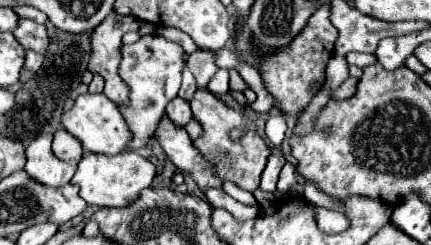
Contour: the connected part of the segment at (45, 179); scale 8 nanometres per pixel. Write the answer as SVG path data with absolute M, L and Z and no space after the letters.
M39 135L27 149L27 163L25 163L25 173L33 181L41 181L41 185L51 185L51 187L63 187L71 181L75 173L75 165L59 161L51 153L51 135Z

